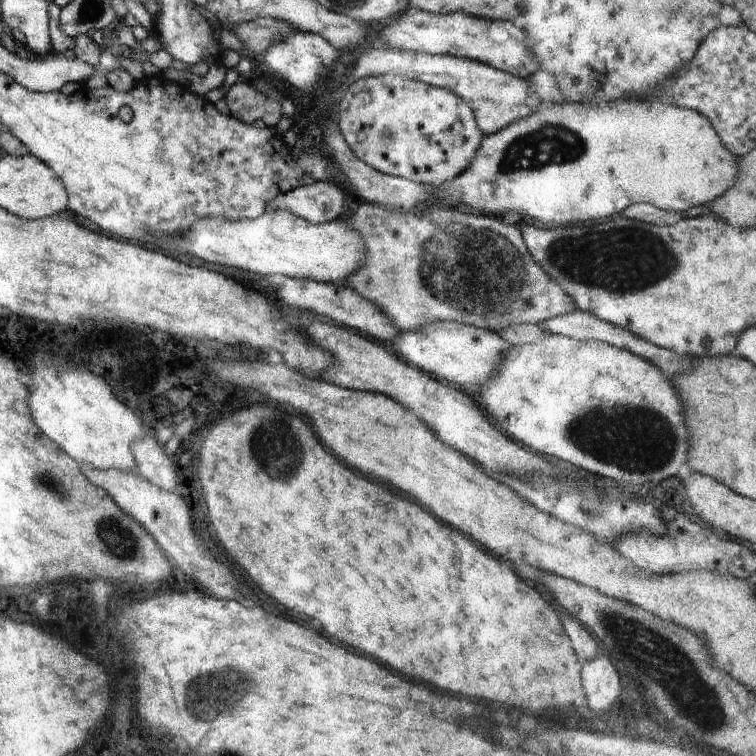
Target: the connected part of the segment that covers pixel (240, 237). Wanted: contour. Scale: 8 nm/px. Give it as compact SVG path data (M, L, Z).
M284 210L250 218L226 220L208 217L196 221L187 233L166 242L178 252L190 252L206 262L242 268L256 274L278 274L297 279L343 284L366 258L366 244L360 232L352 230L346 219L311 223Z

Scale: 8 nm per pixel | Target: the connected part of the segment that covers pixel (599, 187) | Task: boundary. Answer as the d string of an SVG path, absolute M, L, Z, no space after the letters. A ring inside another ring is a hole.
M556 99L554 103L544 105L538 112L527 115L524 120L512 122L506 128L494 132L494 134L485 135L482 138L480 148L476 150L476 156L464 168L462 174L458 174L452 180L446 180L440 187L436 187L436 196L440 201L449 205L456 202L463 202L472 206L474 210L480 212L480 215L495 216L506 212L518 212L526 220L542 220L547 226L569 226L576 224L587 224L599 222L600 220L610 219L614 215L620 215L628 206L636 203L652 204L656 208L674 211L675 213L688 210L692 206L700 204L708 205L722 196L734 184L739 174L739 157L734 156L720 140L717 132L700 112L685 107L674 106L674 104L658 104L654 102L640 101L619 101L618 106L608 106L608 108L594 108L583 103L570 103L565 100Z

